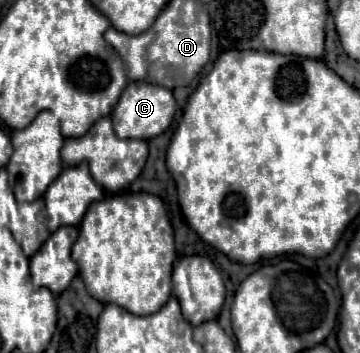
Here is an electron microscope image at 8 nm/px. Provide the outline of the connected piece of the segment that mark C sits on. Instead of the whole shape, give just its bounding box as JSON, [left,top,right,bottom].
[110,81,176,139]

